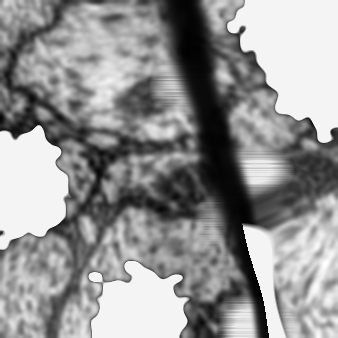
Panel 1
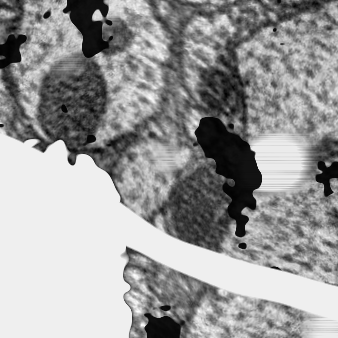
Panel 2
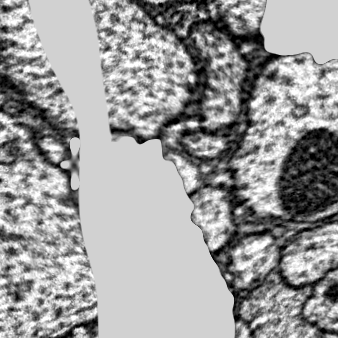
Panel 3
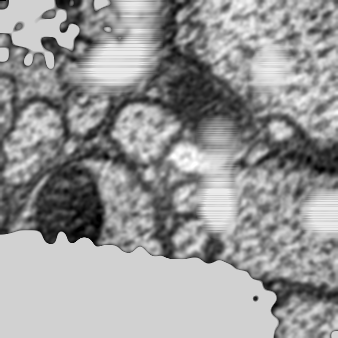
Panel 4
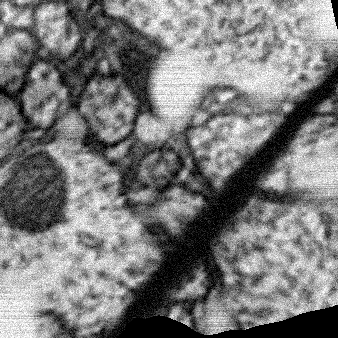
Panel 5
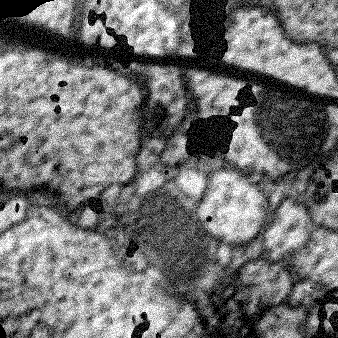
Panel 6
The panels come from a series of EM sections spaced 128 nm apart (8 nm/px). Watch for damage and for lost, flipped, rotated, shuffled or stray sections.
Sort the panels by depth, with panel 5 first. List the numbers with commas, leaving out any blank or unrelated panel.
5, 3, 4, 6, 2, 1

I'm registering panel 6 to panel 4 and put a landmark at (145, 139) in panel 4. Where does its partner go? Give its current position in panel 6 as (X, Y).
(228, 190)

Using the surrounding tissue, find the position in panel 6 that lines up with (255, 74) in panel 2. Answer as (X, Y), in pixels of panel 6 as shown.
(119, 114)

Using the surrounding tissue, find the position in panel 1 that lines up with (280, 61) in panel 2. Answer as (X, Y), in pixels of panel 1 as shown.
(127, 253)

